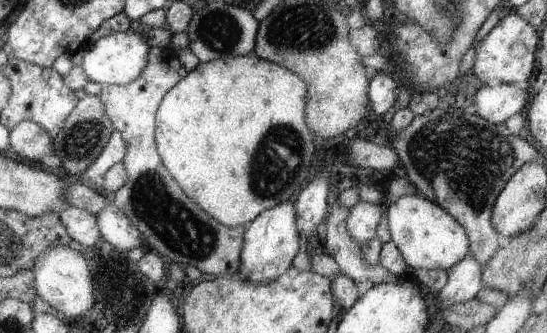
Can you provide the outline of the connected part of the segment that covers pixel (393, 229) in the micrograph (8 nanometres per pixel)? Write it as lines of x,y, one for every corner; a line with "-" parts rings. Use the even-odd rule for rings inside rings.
405,195
393,199
387,207
387,231
391,241
381,245
379,267
389,275
401,279
407,269
413,271
449,271
469,255
469,237
463,225
449,215
441,205
421,195

